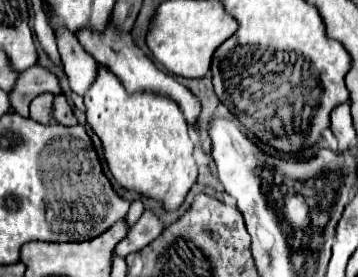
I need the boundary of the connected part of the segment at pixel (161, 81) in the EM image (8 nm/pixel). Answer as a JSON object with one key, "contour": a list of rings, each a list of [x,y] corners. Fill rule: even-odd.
{"contour":[[[110,19],[110,23],[108,23],[108,29],[104,29],[104,33],[88,33],[88,29],[84,29],[84,33],[76,33],[76,37],[78,37],[78,41],[82,43],[82,47],[84,47],[98,63],[106,65],[112,73],[116,73],[116,75],[120,77],[120,81],[124,83],[126,91],[130,91],[130,93],[132,93],[132,91],[158,91],[158,93],[162,93],[162,95],[172,97],[172,99],[182,107],[184,117],[186,117],[186,121],[190,123],[190,127],[196,129],[196,117],[198,117],[198,113],[200,113],[200,103],[198,103],[198,99],[196,99],[184,85],[180,85],[172,75],[168,75],[166,71],[158,69],[158,67],[150,61],[150,57],[146,57],[146,55],[138,49],[138,45],[134,43],[134,39],[132,39],[130,33],[126,33],[126,31],[122,31],[122,29],[116,29],[116,27],[112,25],[112,19]]]}

